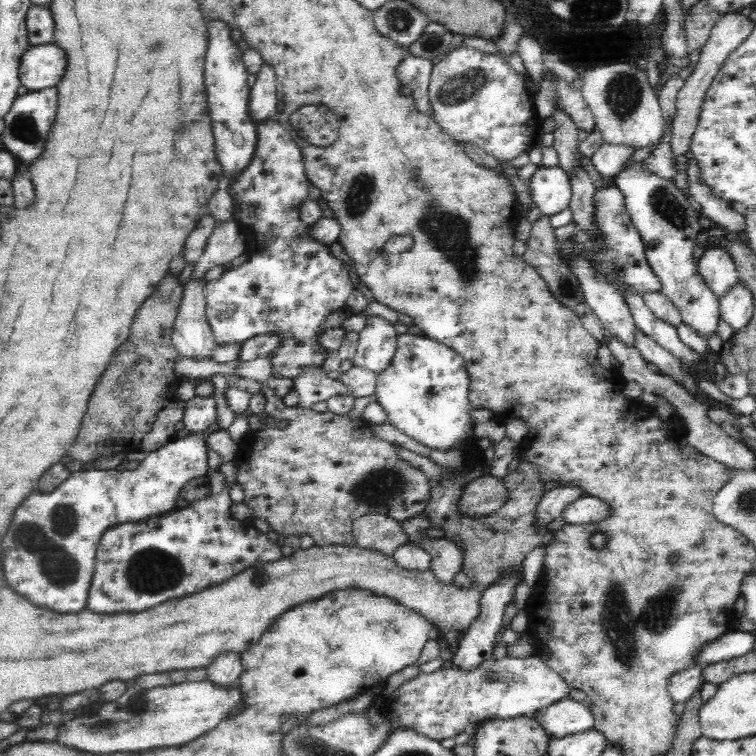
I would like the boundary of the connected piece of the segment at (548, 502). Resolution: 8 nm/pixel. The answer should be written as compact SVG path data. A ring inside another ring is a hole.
M568 483L562 488L553 488L544 493L537 506L537 524L546 526L562 515L563 510L573 501L584 496L581 487Z

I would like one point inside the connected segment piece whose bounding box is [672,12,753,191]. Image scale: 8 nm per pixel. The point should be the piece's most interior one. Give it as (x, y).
(730, 30)

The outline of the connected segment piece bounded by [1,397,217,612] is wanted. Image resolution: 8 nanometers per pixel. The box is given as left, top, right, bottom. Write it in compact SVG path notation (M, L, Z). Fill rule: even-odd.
M194 397L192 402L187 402L183 416L184 429L190 436L174 438L166 446L147 453L136 469L84 469L73 472L52 492L34 492L32 496L28 496L24 504L20 504L20 508L16 510L12 526L5 532L1 552L1 570L5 583L37 608L46 608L53 612L82 612L84 608L88 609L95 558L103 534L116 525L160 516L178 507L176 503L181 498L180 493L186 483L193 478L206 476L209 471L207 439L200 435L216 422L216 418L214 397Z

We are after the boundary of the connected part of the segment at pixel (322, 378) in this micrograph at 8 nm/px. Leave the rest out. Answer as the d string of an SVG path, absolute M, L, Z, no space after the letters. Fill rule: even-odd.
M318 369L317 371L304 371L300 376L298 376L298 378L296 378L293 388L299 394L298 402L296 402L296 407L298 408L310 407L314 402L324 402L324 400L326 401L331 396L336 395L352 396L356 398L355 394L353 394L353 390L348 387L348 385L327 378L324 369Z

